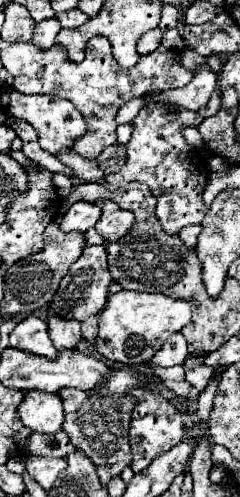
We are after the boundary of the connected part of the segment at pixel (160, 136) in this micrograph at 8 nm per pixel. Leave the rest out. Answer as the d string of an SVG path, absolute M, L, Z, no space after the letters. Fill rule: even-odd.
M213 91L209 105L197 113L191 113L173 105L165 105L165 103L153 103L147 99L145 107L133 119L135 131L131 135L131 141L127 143L125 167L115 175L105 177L113 187L119 187L119 189L131 181L143 181L157 199L157 219L161 221L167 235L177 235L185 225L201 223L207 213L207 207L201 195L207 185L209 169L205 159L201 159L201 155L183 139L181 129L185 125L199 127L199 123L205 117L215 115L219 107L221 107L219 91Z

